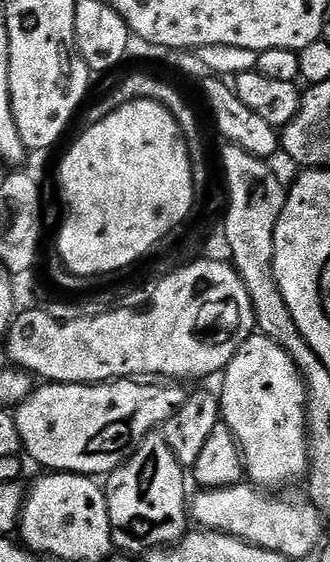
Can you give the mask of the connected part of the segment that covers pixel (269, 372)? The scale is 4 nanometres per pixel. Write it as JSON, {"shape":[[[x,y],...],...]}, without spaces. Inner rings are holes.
{"shape":[[[259,332],[252,336],[246,337],[242,346],[238,345],[233,352],[233,358],[229,361],[228,366],[223,371],[223,377],[220,379],[221,390],[219,389],[219,397],[221,399],[221,417],[224,425],[231,428],[231,432],[235,436],[237,445],[241,448],[241,457],[243,459],[243,470],[247,475],[248,481],[258,488],[285,488],[288,482],[293,482],[297,477],[304,475],[309,468],[309,443],[305,437],[305,382],[301,378],[301,374],[295,368],[295,364],[291,360],[291,356],[287,356],[287,352],[283,352],[283,348],[279,348],[279,344],[275,344],[275,340],[271,340],[267,336],[263,336]]]}

